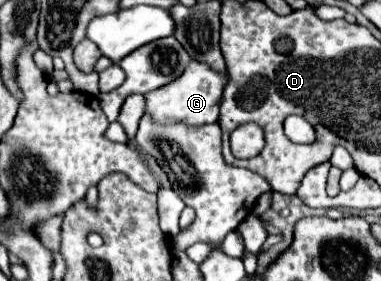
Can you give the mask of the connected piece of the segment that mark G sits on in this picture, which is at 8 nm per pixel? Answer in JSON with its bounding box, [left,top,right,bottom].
[144,62,228,126]

